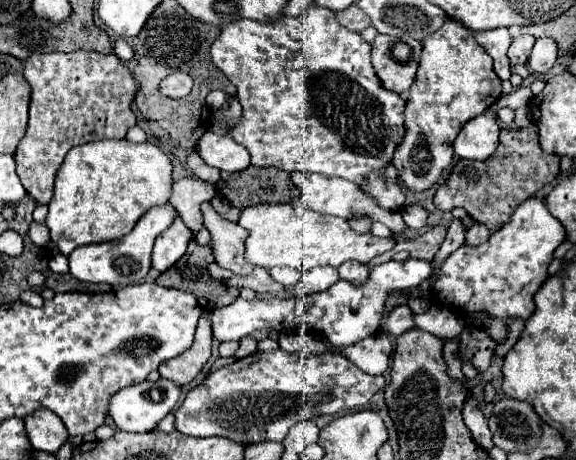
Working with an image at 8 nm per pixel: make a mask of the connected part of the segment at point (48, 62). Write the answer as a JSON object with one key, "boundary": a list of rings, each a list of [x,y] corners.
{"boundary":[[[96,51],[32,53],[24,61],[24,79],[30,85],[30,121],[26,135],[16,149],[16,173],[34,201],[48,205],[54,193],[56,171],[60,169],[66,153],[72,147],[100,139],[124,139],[126,131],[136,125],[136,115],[132,111],[136,85],[134,75],[122,65],[116,55],[102,55]]]}

